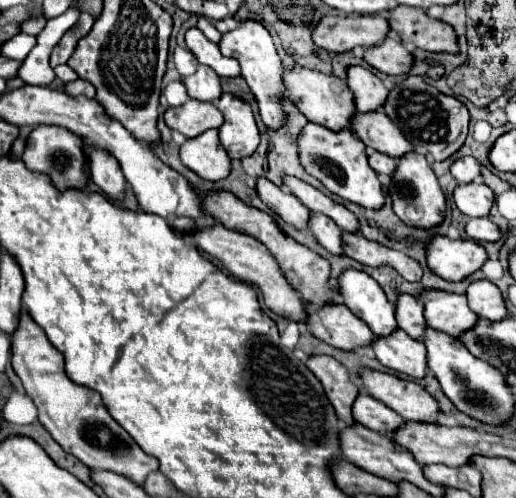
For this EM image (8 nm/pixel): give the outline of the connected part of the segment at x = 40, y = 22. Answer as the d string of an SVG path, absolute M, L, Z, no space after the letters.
M39 17L39 19L29 19L29 21L25 21L23 25L21 25L21 31L23 33L27 33L27 35L39 35L41 33L41 29L45 27L45 23L47 23L47 19L45 17Z

